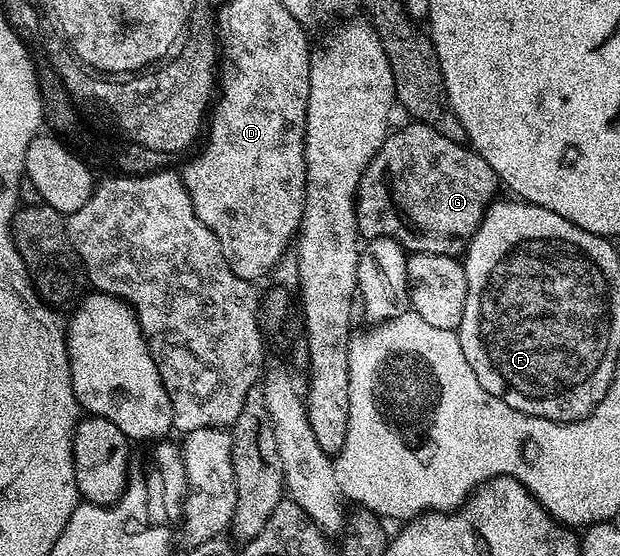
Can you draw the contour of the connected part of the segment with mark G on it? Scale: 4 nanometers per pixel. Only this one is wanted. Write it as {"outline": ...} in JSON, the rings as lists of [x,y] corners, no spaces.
{"outline":[[[407,124],[411,125],[403,125],[400,129],[392,128],[388,132],[386,139],[383,140],[381,147],[377,151],[377,155],[371,160],[371,165],[363,172],[359,192],[355,197],[356,223],[359,226],[359,232],[367,239],[372,237],[393,237],[408,254],[428,253],[429,255],[445,255],[446,257],[458,258],[466,250],[475,232],[479,230],[479,225],[483,222],[483,216],[486,215],[489,206],[496,200],[495,188],[500,188],[501,182],[495,176],[493,167],[489,167],[489,163],[485,163],[485,159],[481,159],[481,155],[466,144],[453,139],[445,139],[445,135],[437,135],[437,131],[433,131],[433,127],[428,125]]]}

